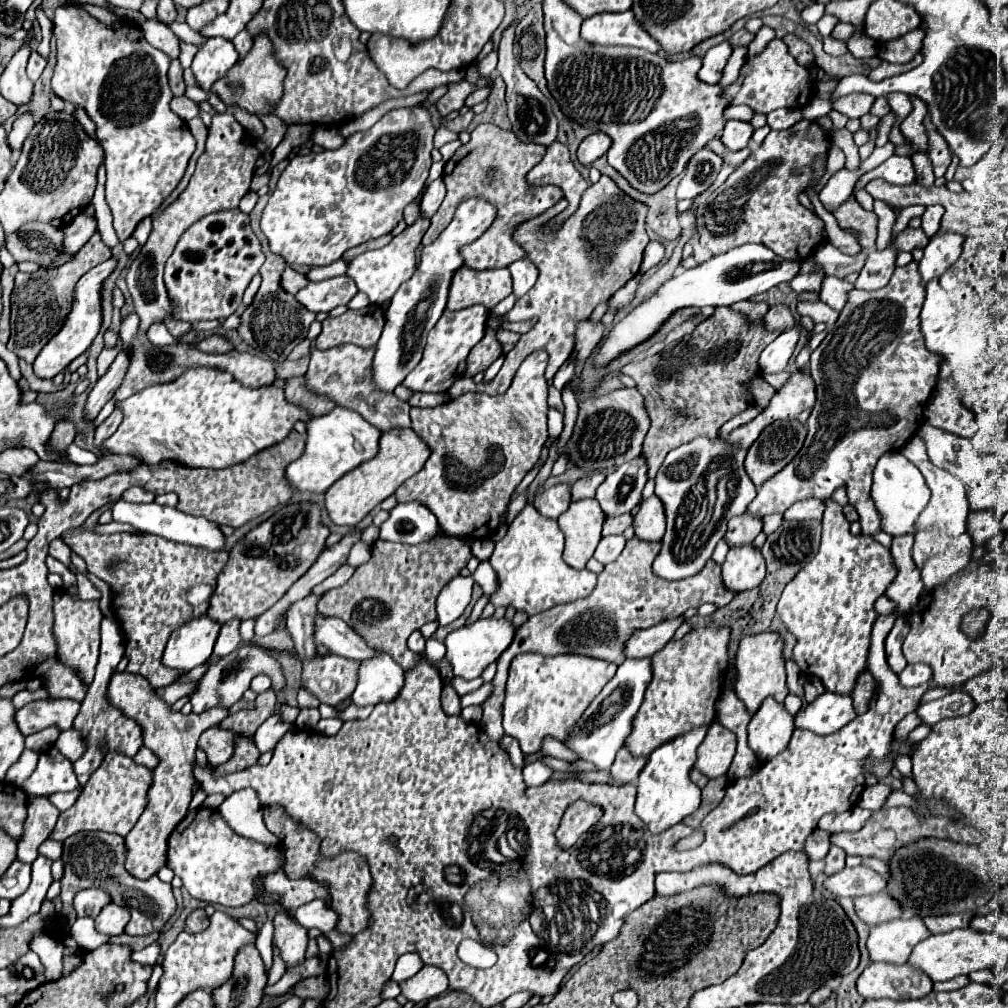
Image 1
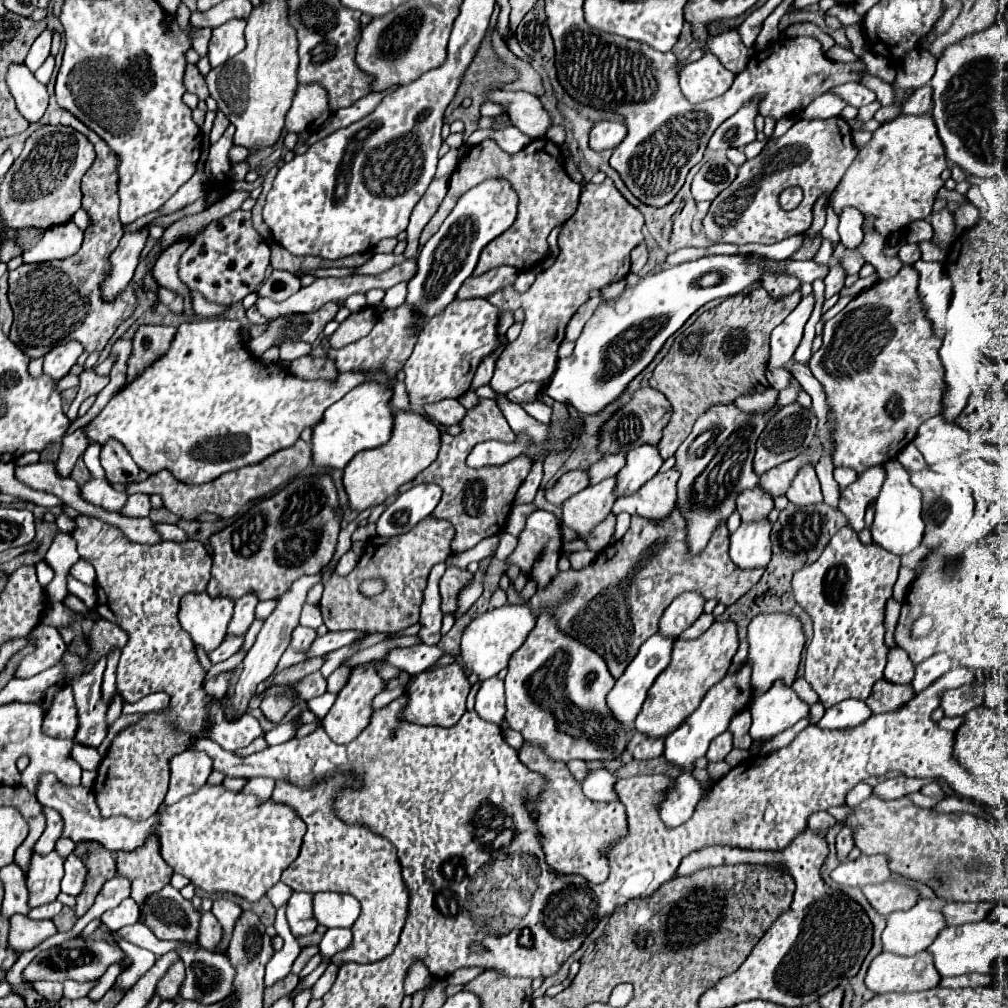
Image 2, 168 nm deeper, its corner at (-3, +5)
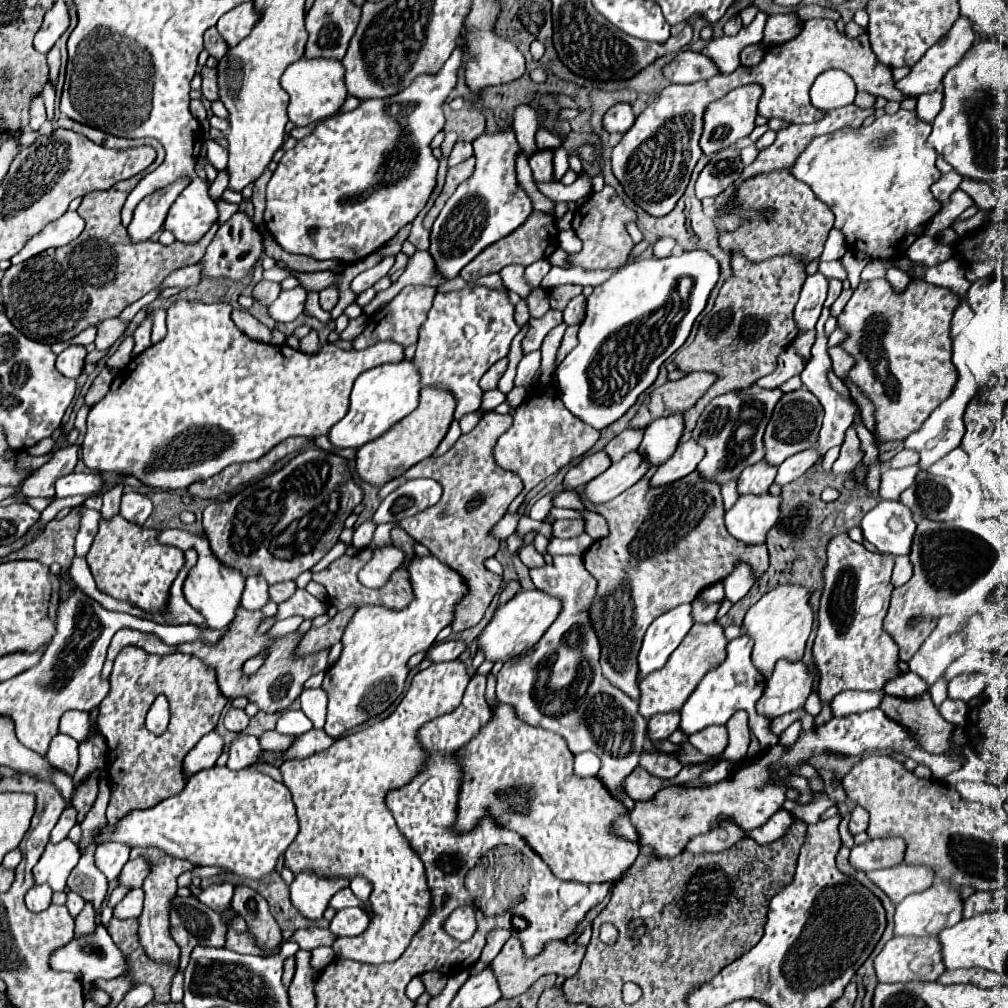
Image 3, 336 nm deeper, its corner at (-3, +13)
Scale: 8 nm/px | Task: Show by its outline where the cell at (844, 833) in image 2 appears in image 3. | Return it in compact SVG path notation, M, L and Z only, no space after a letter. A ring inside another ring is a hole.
M856 806L852 810L852 816L850 816L850 824L848 824L848 830L850 834L860 834L868 828L868 812L862 808L862 806Z

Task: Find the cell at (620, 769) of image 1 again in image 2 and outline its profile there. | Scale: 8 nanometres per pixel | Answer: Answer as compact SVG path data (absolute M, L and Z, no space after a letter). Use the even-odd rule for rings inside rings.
M634 732L632 740L628 744L628 752L632 752L632 756L636 760L658 758L664 754L664 738L650 738L642 732Z

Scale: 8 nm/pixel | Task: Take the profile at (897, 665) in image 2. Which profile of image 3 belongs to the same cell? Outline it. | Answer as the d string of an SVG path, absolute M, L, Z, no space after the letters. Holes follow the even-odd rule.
M898 672L884 686L884 692L886 694L900 696L900 698L914 698L914 696L920 696L922 692L926 692L926 690L928 690L926 684L914 672Z

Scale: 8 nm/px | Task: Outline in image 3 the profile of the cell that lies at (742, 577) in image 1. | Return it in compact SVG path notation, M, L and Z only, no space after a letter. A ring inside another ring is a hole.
M740 496L734 508L726 512L728 532L744 544L766 542L768 530L776 524L780 514L780 496Z

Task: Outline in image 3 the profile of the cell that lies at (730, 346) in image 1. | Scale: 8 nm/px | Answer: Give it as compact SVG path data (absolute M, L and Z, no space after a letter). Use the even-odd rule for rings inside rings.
M732 254L732 276L724 282L714 308L700 320L694 340L672 356L672 364L684 374L710 372L716 376L714 386L706 390L694 408L682 412L686 418L684 438L692 432L698 416L714 396L750 388L758 378L774 370L774 360L796 334L792 310L804 280L806 274L796 256L780 256L752 264L744 256Z

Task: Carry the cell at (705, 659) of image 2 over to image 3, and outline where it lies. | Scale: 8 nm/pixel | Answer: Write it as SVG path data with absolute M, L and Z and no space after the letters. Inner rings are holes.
M718 622L694 624L690 628L690 632L686 634L686 638L682 640L682 646L678 646L678 650L674 650L674 654L670 656L666 666L662 670L656 670L654 674L648 674L640 682L638 712L646 720L660 712L678 712L682 708L682 702L686 702L686 698L690 698L690 694L694 692L694 686L698 686L698 682L702 680L702 674L706 674L706 670L710 670L710 666L718 666L718 662L722 662L722 658L726 658L726 642L728 640L724 636L724 628Z

